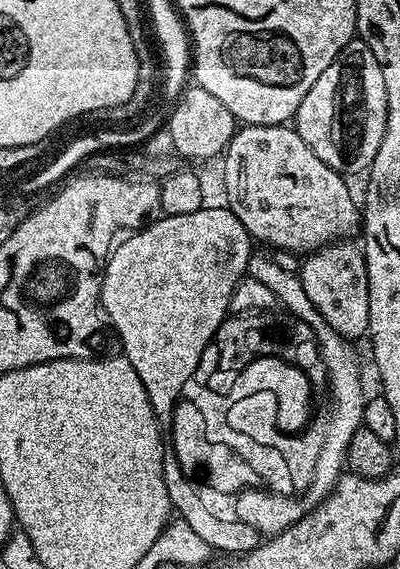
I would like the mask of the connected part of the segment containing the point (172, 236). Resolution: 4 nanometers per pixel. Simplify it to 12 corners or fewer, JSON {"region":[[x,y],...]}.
{"region":[[227,206],[161,215],[100,306],[161,429],[254,241]]}

